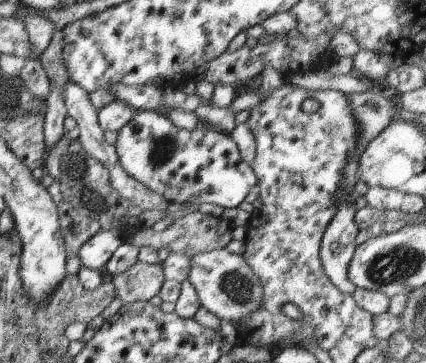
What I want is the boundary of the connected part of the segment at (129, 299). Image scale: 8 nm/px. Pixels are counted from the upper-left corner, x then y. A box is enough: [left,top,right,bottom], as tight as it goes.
[111,261,164,305]

